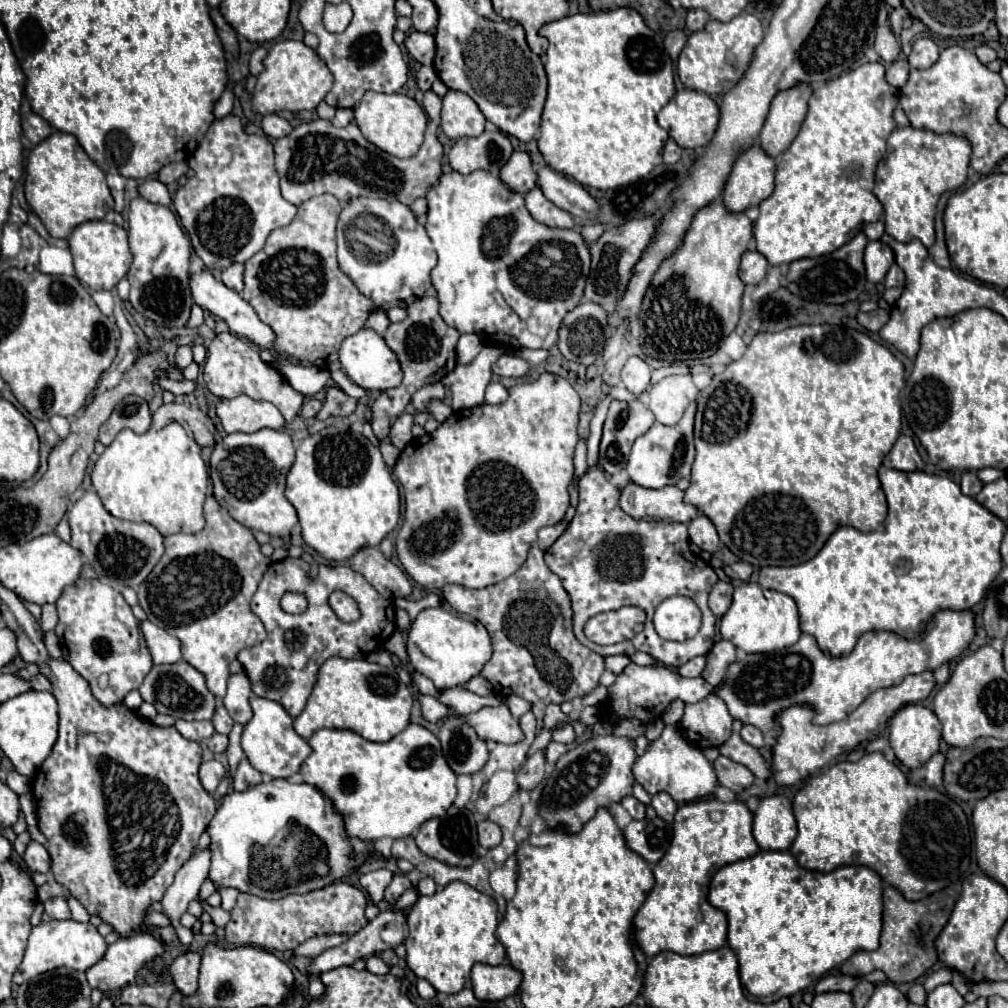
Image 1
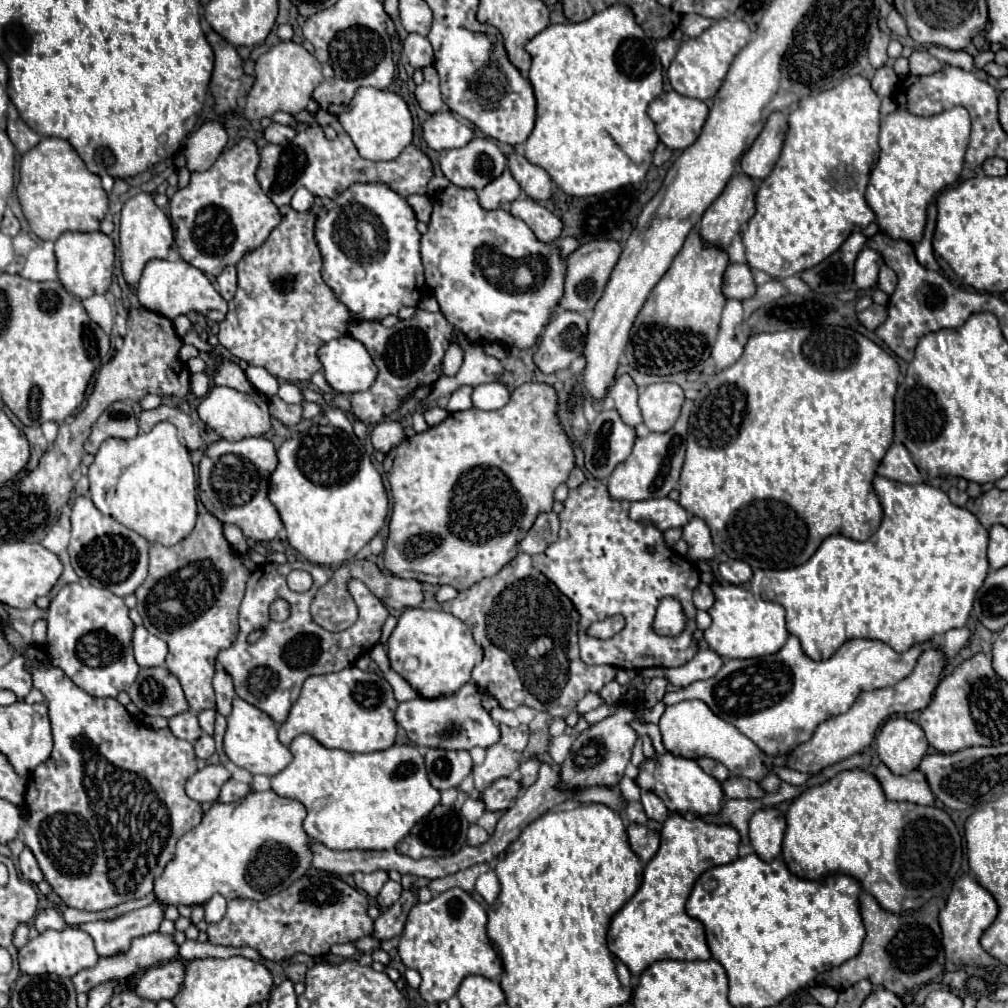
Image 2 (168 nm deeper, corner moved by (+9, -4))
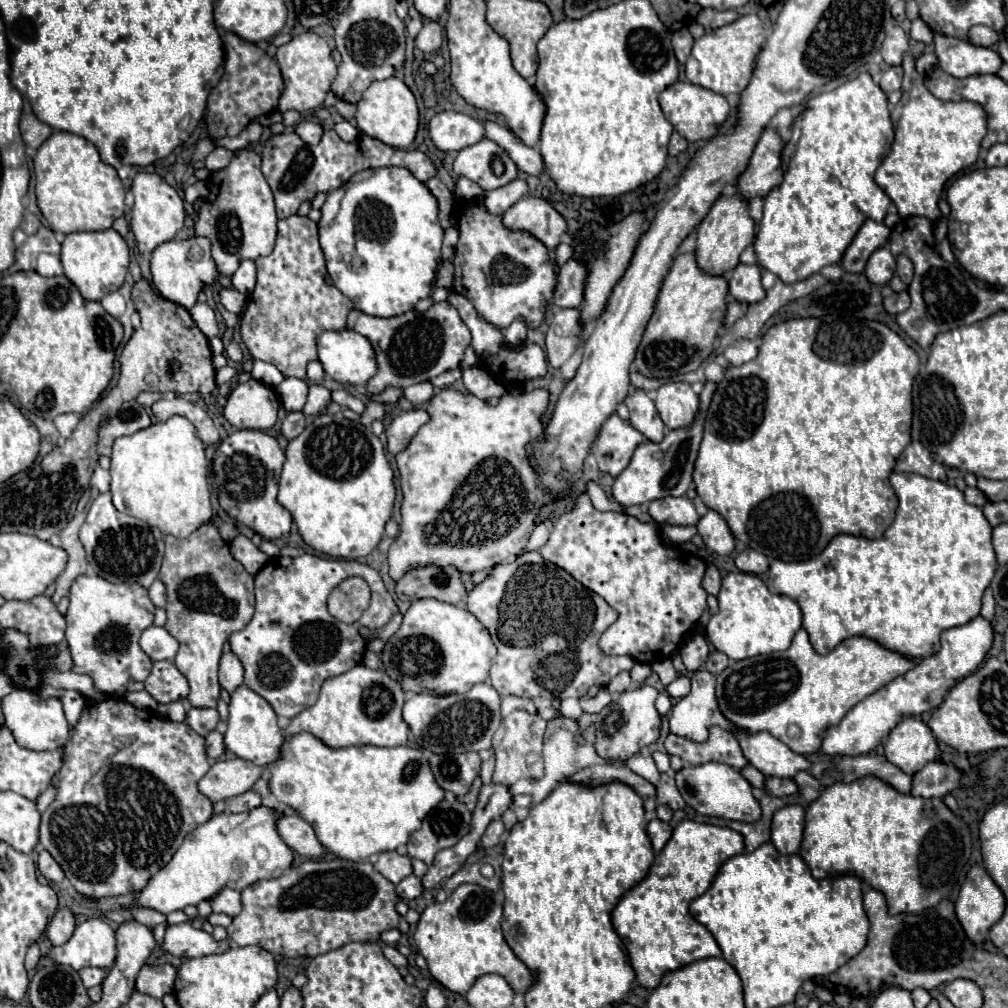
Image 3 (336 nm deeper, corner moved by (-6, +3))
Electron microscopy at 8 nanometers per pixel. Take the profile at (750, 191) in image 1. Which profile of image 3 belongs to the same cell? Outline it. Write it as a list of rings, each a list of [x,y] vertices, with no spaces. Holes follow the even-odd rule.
[[[720,197],[710,207],[696,231],[696,263],[708,275],[724,275],[738,265],[740,253],[754,241],[754,221],[748,213],[748,203],[742,197]]]

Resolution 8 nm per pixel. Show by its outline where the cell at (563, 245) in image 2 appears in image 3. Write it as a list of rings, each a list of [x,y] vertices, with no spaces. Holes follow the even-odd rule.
[[[560,243],[558,247],[556,247],[556,251],[554,251],[554,263],[556,263],[556,275],[558,274],[559,268],[568,261],[572,257],[572,247],[570,245],[564,245],[564,243]]]

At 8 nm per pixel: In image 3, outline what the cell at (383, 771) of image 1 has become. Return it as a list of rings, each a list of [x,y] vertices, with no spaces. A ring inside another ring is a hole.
[[[298,733],[286,737],[280,749],[280,757],[270,765],[268,787],[272,795],[294,809],[304,821],[308,821],[320,839],[320,845],[334,857],[348,861],[362,861],[382,851],[394,851],[398,845],[408,843],[414,829],[420,829],[422,819],[442,801],[444,789],[434,781],[428,761],[420,749],[412,747],[346,747],[330,749],[310,733]]]

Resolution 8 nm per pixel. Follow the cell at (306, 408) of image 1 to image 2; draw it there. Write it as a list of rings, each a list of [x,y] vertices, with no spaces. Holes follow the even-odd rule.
[[[275,396],[269,398],[269,412],[271,412],[275,418],[279,418],[285,426],[297,426],[297,424],[301,422],[301,410],[303,410],[301,404],[289,406],[289,404],[281,402],[281,400],[277,400]]]

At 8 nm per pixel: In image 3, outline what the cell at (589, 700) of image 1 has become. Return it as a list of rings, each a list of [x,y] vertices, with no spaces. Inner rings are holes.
[[[636,663],[636,665],[632,667],[630,675],[632,675],[632,681],[634,681],[634,683],[644,683],[646,677],[652,675],[652,665],[648,665],[648,663]]]

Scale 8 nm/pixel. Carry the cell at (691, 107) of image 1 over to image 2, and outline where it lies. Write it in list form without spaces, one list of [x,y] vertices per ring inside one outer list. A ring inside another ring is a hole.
[[[671,90],[657,96],[649,104],[647,114],[655,122],[657,136],[667,148],[685,150],[701,134],[707,120],[707,104]]]

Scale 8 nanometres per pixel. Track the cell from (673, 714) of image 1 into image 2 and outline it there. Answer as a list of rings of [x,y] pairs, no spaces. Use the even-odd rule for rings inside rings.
[[[789,636],[785,646],[779,652],[763,656],[763,658],[727,660],[713,678],[703,680],[703,682],[693,682],[691,686],[681,688],[677,692],[667,692],[661,702],[665,702],[665,706],[669,706],[669,704],[677,704],[681,700],[703,700],[719,718],[733,724],[741,734],[745,734],[769,758],[777,756],[777,754],[785,756],[795,746],[807,742],[811,738],[813,730],[817,728],[817,724],[821,724],[823,720],[827,720],[831,716],[845,714],[853,706],[859,692],[889,688],[889,686],[895,686],[905,676],[909,676],[917,658],[921,656],[921,652],[925,652],[929,648],[937,648],[937,642],[925,640],[921,644],[913,644],[907,652],[899,654],[881,640],[855,638],[855,640],[847,640],[829,660],[815,662],[801,650],[799,638]]]

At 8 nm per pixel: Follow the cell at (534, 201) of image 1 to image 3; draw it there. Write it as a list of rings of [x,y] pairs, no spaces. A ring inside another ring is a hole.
[[[524,197],[512,205],[504,215],[502,223],[510,231],[526,231],[542,241],[548,251],[554,251],[560,243],[560,235],[566,231],[564,217],[540,197]]]

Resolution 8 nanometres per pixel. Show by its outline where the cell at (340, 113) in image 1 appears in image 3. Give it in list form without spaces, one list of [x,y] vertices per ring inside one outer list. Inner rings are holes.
[[[340,121],[340,123],[336,123],[336,127],[334,127],[334,131],[340,135],[340,139],[344,139],[344,141],[356,141],[358,137],[360,137],[360,133],[358,133],[358,129],[354,127],[354,125],[350,125],[348,121]]]

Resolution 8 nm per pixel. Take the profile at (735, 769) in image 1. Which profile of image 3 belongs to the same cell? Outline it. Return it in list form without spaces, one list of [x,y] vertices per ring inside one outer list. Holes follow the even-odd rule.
[[[768,777],[766,779],[766,791],[770,795],[776,797],[786,797],[786,795],[794,795],[798,793],[798,785],[794,783],[794,779],[778,779],[778,777]]]

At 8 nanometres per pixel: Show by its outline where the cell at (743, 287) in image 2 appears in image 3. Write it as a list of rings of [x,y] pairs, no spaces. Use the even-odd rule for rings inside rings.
[[[738,265],[732,271],[732,277],[728,279],[728,293],[748,305],[758,303],[766,297],[760,279],[762,273],[758,265]]]

